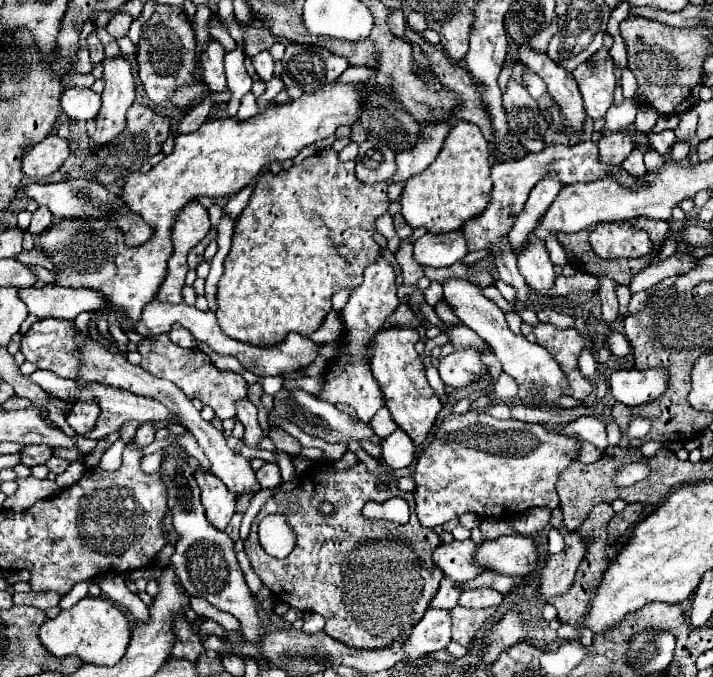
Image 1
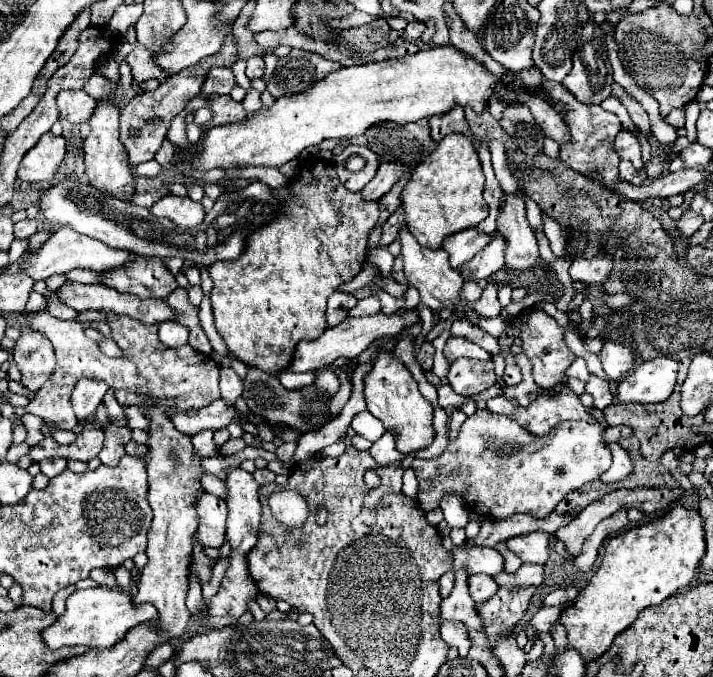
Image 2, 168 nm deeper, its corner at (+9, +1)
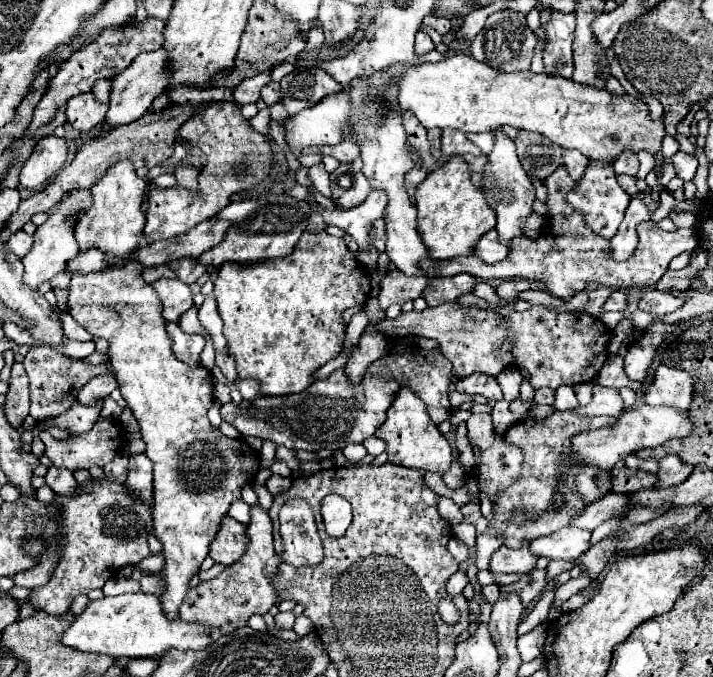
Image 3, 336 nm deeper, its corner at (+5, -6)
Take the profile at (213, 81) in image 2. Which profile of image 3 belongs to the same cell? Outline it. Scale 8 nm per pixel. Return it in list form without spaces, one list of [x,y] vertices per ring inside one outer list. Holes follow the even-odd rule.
[[[270,69],[244,79],[236,89],[234,89],[234,97],[238,103],[256,103],[260,99],[260,91],[262,87],[266,87],[270,83]]]

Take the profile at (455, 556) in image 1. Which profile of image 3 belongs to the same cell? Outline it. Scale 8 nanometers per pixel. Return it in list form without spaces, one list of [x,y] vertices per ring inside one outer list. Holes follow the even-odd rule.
[[[524,541],[520,549],[502,547],[492,555],[490,571],[492,573],[530,573],[536,567],[538,557],[530,551],[530,543]]]

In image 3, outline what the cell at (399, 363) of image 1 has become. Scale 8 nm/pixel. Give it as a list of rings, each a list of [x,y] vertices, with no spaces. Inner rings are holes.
[[[402,387],[396,393],[396,399],[394,399],[392,407],[388,409],[388,417],[386,417],[384,425],[376,431],[376,437],[386,443],[388,463],[394,463],[394,465],[442,475],[450,469],[450,463],[454,459],[450,443],[438,431],[438,427],[430,421],[428,413],[426,413],[426,405],[406,387]]]

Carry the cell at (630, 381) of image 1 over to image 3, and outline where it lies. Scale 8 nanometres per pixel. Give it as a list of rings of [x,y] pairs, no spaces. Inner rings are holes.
[[[660,365],[654,381],[644,389],[644,401],[648,405],[672,405],[688,409],[694,399],[694,379],[688,371]]]

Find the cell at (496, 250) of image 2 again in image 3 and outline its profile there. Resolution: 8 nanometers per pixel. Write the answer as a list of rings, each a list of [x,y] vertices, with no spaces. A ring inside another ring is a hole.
[[[460,273],[454,277],[434,277],[434,283],[428,283],[424,289],[424,299],[430,307],[442,305],[442,303],[452,303],[460,295],[470,293],[476,283],[478,283],[478,279],[468,273]]]

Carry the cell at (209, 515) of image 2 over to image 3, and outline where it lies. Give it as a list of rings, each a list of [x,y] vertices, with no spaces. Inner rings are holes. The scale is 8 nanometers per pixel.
[[[224,517],[220,531],[210,547],[210,557],[222,565],[234,565],[246,551],[246,525],[232,517]]]

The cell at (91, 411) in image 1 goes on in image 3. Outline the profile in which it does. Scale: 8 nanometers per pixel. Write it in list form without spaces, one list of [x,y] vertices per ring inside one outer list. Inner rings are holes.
[[[110,371],[110,375],[98,375],[98,379],[90,379],[90,383],[86,383],[80,391],[78,391],[78,401],[84,405],[92,405],[102,397],[108,397],[114,389],[118,387],[114,373]]]

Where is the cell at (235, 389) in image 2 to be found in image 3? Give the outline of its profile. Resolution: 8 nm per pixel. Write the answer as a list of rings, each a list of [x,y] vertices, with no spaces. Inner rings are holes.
[[[228,349],[216,351],[214,363],[220,367],[220,371],[222,371],[230,381],[236,381],[236,379],[238,379],[238,375],[236,375],[236,365],[234,365],[234,357],[228,353]]]

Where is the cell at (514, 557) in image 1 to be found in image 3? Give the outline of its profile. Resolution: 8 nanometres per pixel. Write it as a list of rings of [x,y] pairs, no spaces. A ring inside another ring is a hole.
[[[564,527],[552,535],[538,537],[532,543],[532,551],[538,557],[550,559],[576,559],[590,549],[592,531],[582,531],[578,527]]]

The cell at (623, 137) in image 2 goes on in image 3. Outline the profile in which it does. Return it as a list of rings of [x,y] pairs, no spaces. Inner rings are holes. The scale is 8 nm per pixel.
[[[640,151],[638,153],[638,159],[640,159],[640,171],[638,171],[638,179],[646,179],[646,175],[654,169],[656,161],[654,161],[654,155],[650,155],[648,151]]]

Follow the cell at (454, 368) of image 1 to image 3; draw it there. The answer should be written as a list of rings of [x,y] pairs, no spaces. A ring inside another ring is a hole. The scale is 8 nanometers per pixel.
[[[474,373],[466,379],[460,379],[456,383],[456,391],[466,393],[466,395],[484,395],[490,403],[496,403],[502,399],[502,391],[496,377],[486,375],[486,373]]]

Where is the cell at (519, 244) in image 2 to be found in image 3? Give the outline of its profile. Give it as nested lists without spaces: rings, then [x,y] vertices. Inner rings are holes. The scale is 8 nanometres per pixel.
[[[502,129],[494,131],[494,149],[488,155],[488,163],[482,173],[482,191],[486,195],[486,201],[498,201],[494,211],[496,211],[496,219],[498,219],[496,231],[500,235],[500,241],[508,243],[514,237],[520,237],[522,225],[524,225],[526,217],[532,213],[532,201],[536,199],[536,191],[534,191],[534,185],[530,183],[528,173],[524,171],[522,163],[516,157],[514,141],[508,139]]]

